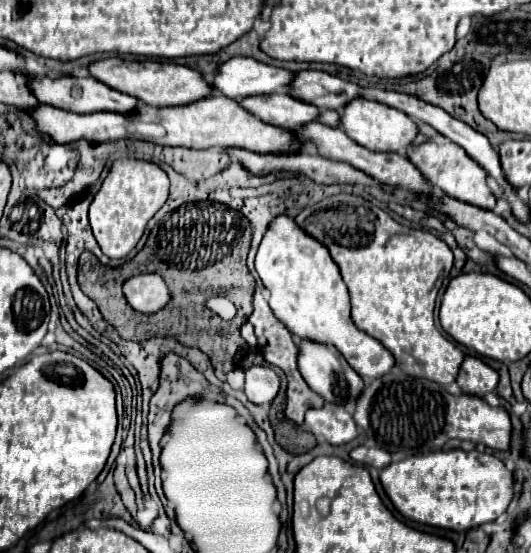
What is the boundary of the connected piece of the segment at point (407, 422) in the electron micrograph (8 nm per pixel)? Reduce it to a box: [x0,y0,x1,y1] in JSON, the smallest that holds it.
[354,369,512,461]

